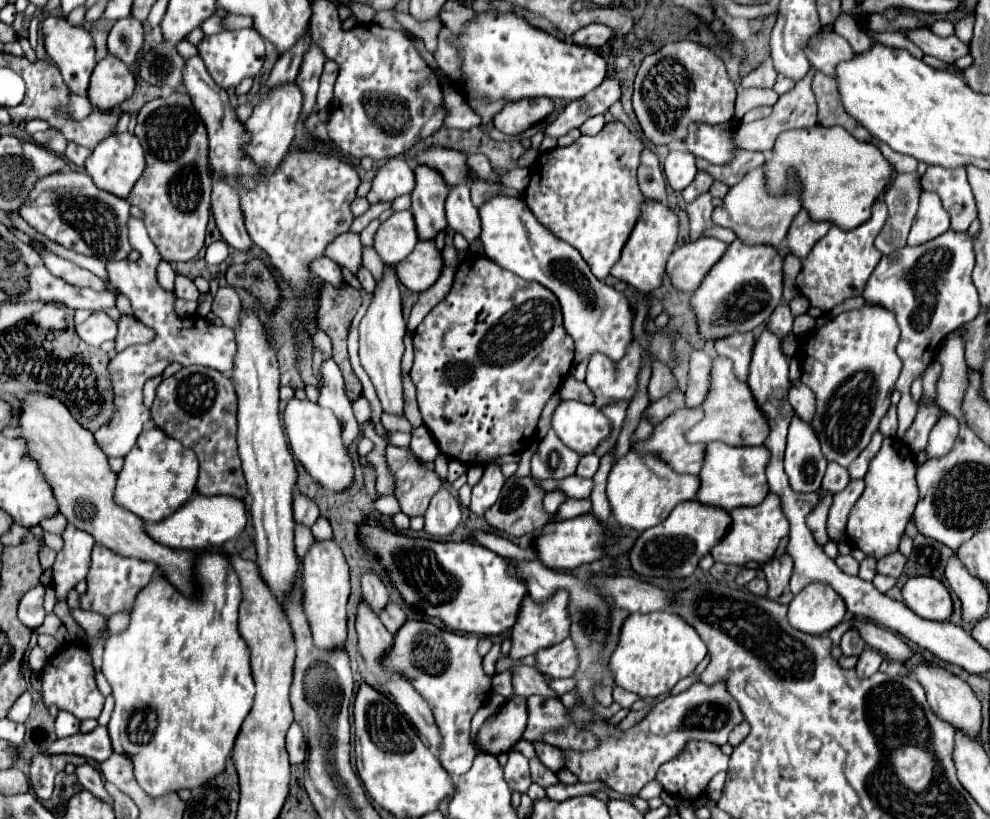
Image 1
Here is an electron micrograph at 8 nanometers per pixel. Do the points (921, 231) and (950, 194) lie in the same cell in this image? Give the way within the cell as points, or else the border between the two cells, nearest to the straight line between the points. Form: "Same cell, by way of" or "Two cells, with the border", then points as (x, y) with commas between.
Two cells, with the border (922, 189), (931, 190), (933, 193), (939, 195), (943, 207), (947, 210), (947, 213), (950, 215), (950, 228)

